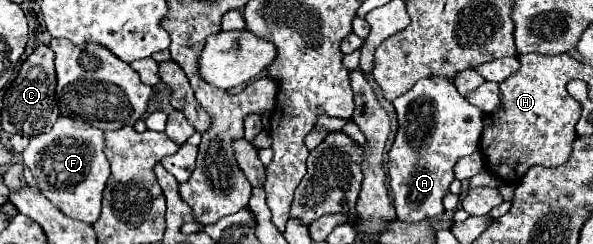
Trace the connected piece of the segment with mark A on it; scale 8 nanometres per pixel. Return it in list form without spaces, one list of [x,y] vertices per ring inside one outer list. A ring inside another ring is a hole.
[[[427,77],[419,79],[405,95],[393,101],[393,107],[399,117],[399,129],[395,141],[389,149],[389,187],[395,199],[397,219],[407,223],[417,223],[429,217],[435,217],[445,211],[443,197],[449,193],[449,185],[455,179],[453,167],[463,155],[471,155],[479,151],[481,143],[481,129],[483,129],[483,111],[471,105],[465,97],[461,97],[451,81],[441,77]]]

